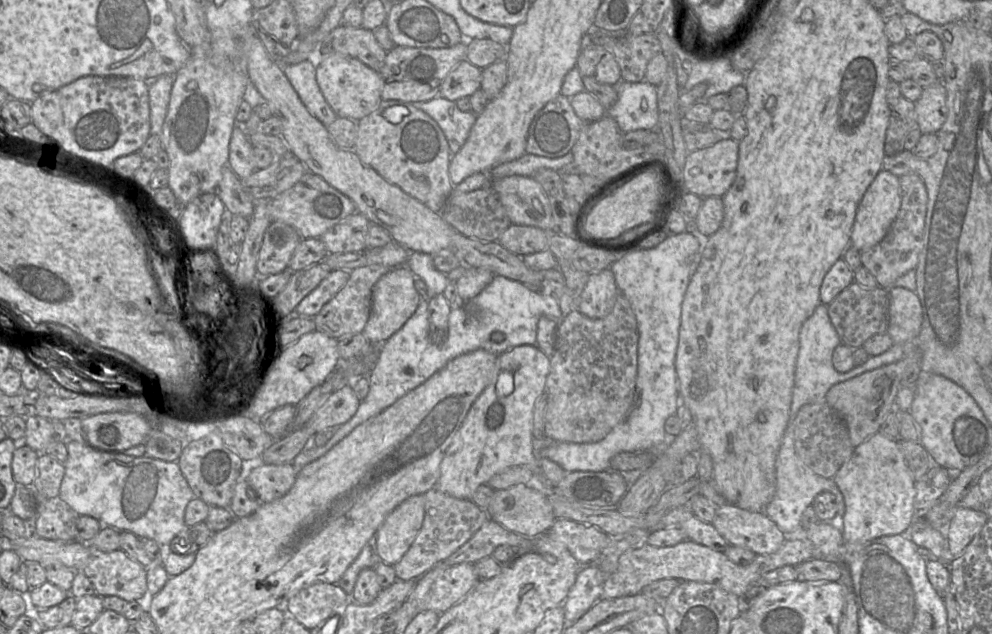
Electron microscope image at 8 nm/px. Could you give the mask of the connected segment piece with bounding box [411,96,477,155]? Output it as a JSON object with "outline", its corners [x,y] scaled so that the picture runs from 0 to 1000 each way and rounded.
{"outline":[[[444,151],[414,164],[440,191],[451,219],[456,244],[466,233],[481,186],[478,177],[466,177],[459,159]]]}

